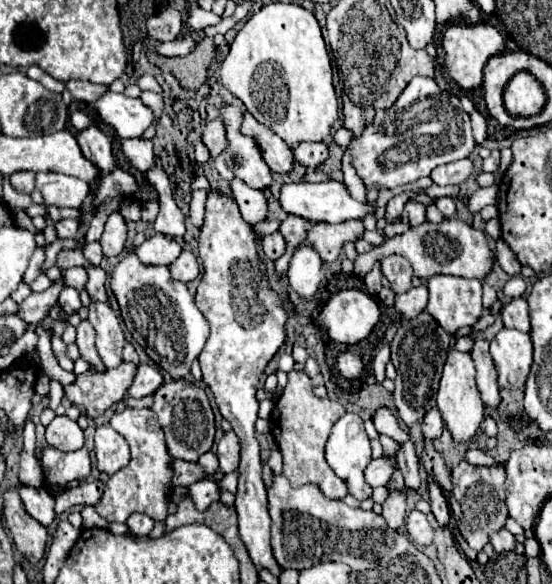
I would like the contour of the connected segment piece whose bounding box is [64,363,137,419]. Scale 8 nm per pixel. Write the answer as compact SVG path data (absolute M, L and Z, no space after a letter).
M121 363L105 373L83 373L73 385L64 387L67 396L79 396L87 417L95 419L103 415L113 403L127 395L127 389L135 377L137 365Z

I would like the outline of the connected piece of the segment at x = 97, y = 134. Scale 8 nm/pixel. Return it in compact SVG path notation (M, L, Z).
M89 125L87 129L79 131L77 143L79 143L83 155L101 169L101 177L105 177L107 173L113 171L115 161L111 155L111 141L95 125Z

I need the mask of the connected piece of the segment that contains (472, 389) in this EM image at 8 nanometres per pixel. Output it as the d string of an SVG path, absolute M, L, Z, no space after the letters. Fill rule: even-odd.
M451 349L447 355L447 363L441 375L441 385L439 385L439 393L437 393L437 407L441 411L443 423L447 425L447 429L451 431L455 441L467 441L471 439L483 417L485 417L485 405L479 397L479 389L475 385L475 363L471 361L469 353Z

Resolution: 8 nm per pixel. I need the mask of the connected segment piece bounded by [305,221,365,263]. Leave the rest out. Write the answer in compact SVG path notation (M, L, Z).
M345 221L339 225L315 223L307 233L307 243L315 247L325 263L331 263L339 257L345 241L355 241L365 231L361 221Z

